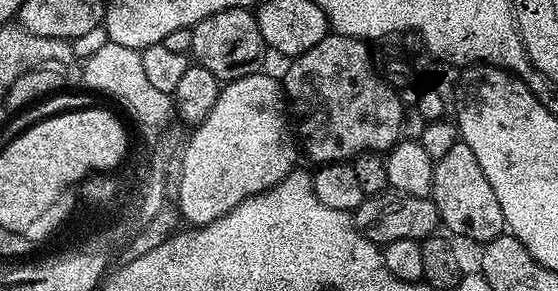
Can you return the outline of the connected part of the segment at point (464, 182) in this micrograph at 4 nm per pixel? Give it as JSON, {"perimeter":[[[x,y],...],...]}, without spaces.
{"perimeter":[[[457,142],[446,155],[434,161],[434,182],[430,198],[436,204],[441,225],[445,229],[448,227],[456,236],[473,240],[476,246],[483,246],[505,235],[502,206],[498,206],[498,197],[486,174],[482,174],[482,166],[478,166],[474,150],[462,142]]]}

